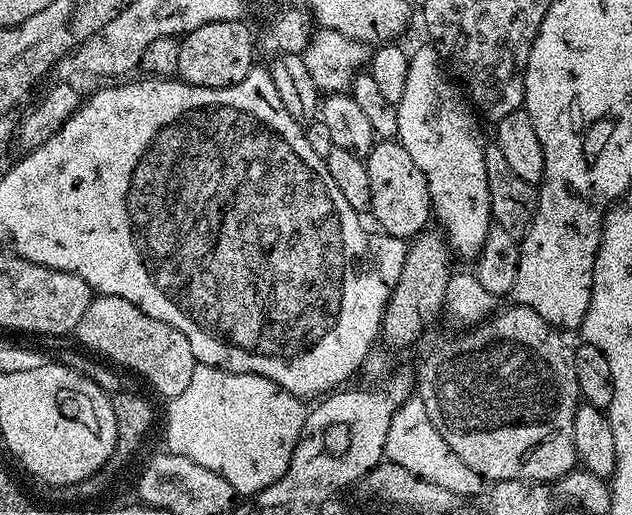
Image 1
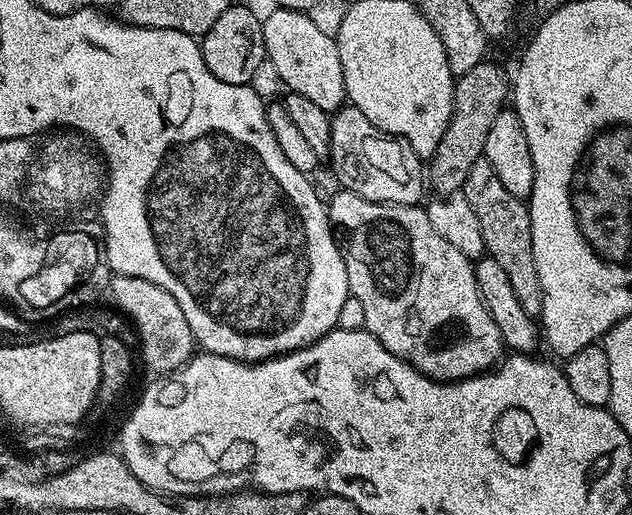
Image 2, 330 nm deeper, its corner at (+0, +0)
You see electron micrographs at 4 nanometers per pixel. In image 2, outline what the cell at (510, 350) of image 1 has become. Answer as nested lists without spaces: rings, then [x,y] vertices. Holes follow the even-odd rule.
[[[336,190],[326,207],[344,255],[351,299],[357,300],[364,311],[363,327],[378,338],[390,354],[414,365],[431,380],[445,382],[479,376],[496,367],[506,352],[504,339],[476,289],[473,261],[434,230],[423,207],[370,202],[347,190]]]

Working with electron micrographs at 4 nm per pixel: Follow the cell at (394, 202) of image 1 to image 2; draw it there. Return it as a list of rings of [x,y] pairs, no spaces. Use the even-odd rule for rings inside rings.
[[[345,106],[334,113],[330,146],[330,165],[336,171],[341,189],[379,204],[421,203],[426,189],[426,168],[419,154],[405,140],[378,130],[362,110]]]

